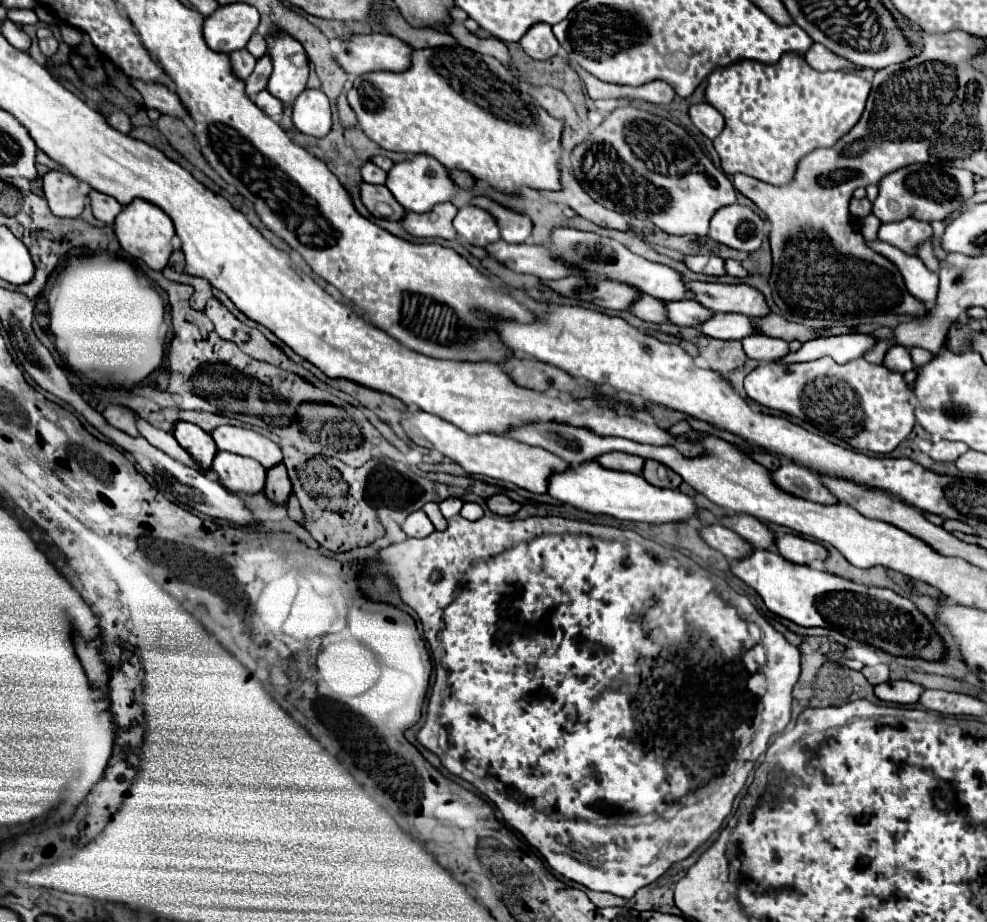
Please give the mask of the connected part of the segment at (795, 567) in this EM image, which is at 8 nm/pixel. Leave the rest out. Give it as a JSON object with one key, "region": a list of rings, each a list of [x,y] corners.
{"region":[[[755,549],[747,557],[731,561],[729,565],[735,577],[761,595],[771,613],[797,625],[829,627],[891,655],[923,659],[943,657],[943,645],[923,613],[919,613],[909,599],[893,593],[891,589],[859,585],[843,577],[811,569],[809,565],[791,563],[773,549]]]}

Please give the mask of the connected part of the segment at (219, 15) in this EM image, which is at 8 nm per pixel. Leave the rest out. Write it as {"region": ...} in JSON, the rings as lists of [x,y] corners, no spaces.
{"region":[[[229,3],[229,5],[221,5],[217,7],[215,13],[211,13],[207,19],[205,19],[205,27],[203,27],[203,35],[205,35],[205,41],[207,45],[213,49],[213,51],[219,51],[219,53],[233,53],[237,49],[243,49],[249,41],[249,37],[257,31],[257,25],[259,25],[259,11],[255,7],[251,7],[249,3]]]}

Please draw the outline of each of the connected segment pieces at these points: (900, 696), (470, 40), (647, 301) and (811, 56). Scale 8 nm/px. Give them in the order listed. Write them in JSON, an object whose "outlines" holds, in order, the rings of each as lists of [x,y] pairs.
{"outlines":[[[[885,681],[875,687],[875,695],[879,699],[889,703],[901,703],[901,705],[917,703],[923,691],[925,687],[913,681]]],[[[451,23],[449,25],[449,33],[467,49],[471,51],[477,51],[481,55],[489,55],[489,57],[495,57],[501,65],[505,67],[511,67],[511,55],[509,55],[509,49],[503,41],[499,39],[479,39],[475,37],[473,33],[469,33],[461,23]]],[[[645,293],[631,305],[631,311],[633,311],[639,319],[649,321],[649,323],[669,323],[667,303],[655,299],[655,297],[649,297],[649,295],[645,295]]],[[[815,43],[807,53],[805,53],[807,63],[817,69],[817,71],[827,71],[827,69],[847,69],[845,57],[839,57],[837,53],[825,49],[823,45]]]]}

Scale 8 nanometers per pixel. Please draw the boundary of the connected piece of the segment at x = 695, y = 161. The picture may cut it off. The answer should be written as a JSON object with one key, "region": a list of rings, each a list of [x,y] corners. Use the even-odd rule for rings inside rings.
{"region":[[[619,107],[609,113],[605,121],[591,131],[589,139],[573,149],[571,163],[575,179],[579,179],[581,185],[589,185],[583,189],[597,203],[635,219],[647,219],[659,229],[673,235],[707,235],[709,221],[715,211],[737,201],[735,187],[729,177],[703,155],[695,139],[689,137],[683,127],[637,107]]]}

